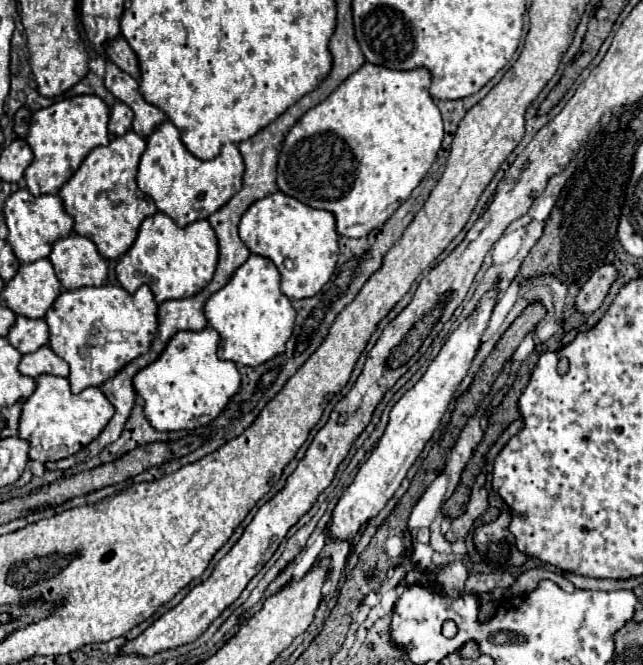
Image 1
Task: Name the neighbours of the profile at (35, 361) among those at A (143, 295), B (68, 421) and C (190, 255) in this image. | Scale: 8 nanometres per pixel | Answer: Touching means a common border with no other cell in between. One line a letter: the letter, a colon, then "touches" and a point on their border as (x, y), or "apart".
A: touches (60, 357)
B: touches (52, 374)
C: apart

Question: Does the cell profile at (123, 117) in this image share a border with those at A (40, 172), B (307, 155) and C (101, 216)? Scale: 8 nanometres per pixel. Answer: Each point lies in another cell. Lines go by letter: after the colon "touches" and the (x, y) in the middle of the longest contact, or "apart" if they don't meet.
A: touches (108, 122)
B: apart
C: touches (122, 134)

